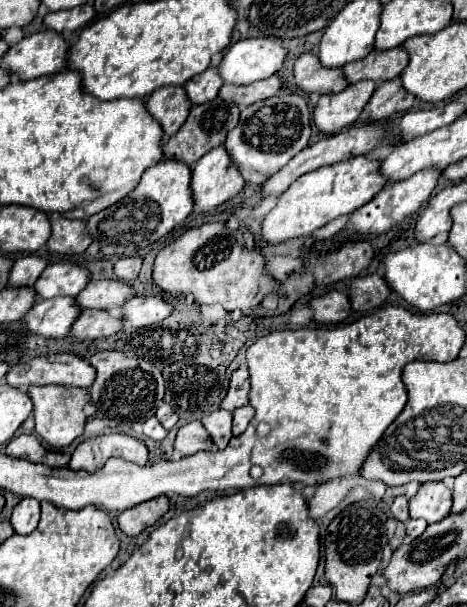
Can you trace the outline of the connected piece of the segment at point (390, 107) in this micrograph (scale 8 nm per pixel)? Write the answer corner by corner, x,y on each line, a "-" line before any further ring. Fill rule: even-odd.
391,79
387,83
381,83
373,91
363,113
369,117
369,121
387,121
395,115
407,113
413,107
413,103
415,97
401,89
401,81

